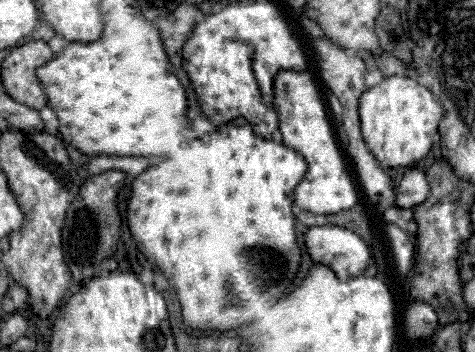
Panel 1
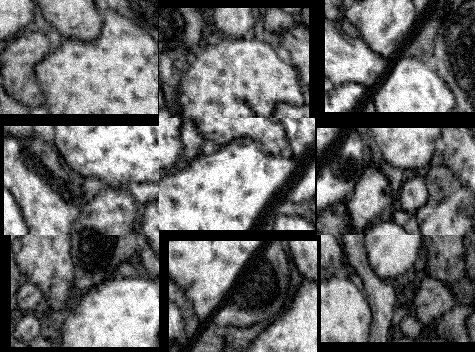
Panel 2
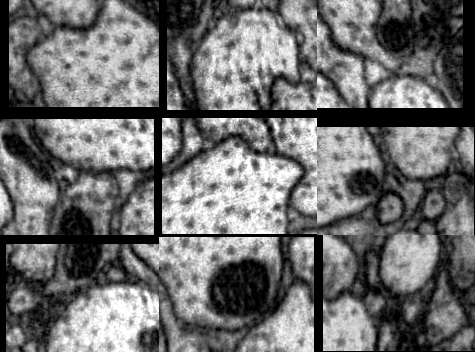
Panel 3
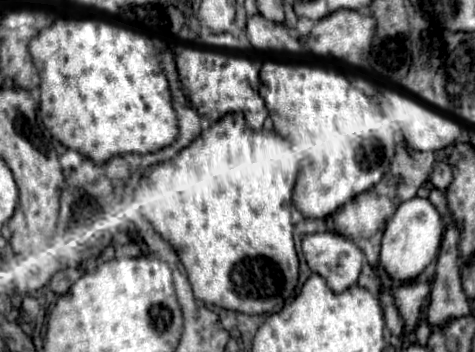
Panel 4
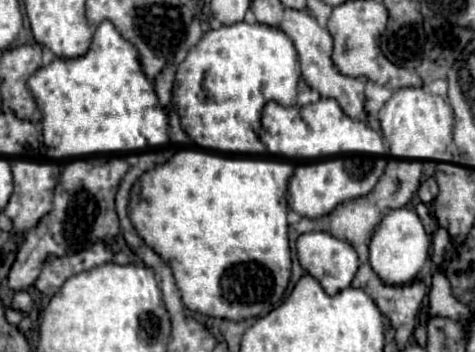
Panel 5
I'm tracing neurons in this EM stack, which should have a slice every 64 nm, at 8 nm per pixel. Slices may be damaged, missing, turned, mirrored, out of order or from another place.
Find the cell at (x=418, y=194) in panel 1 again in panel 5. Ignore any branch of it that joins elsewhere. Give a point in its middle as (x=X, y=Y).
(x=429, y=191)

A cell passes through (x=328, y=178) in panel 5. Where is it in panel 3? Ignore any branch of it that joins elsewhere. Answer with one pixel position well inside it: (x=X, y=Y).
(x=341, y=168)

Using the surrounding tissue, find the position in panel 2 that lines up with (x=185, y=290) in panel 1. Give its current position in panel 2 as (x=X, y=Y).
(x=200, y=302)

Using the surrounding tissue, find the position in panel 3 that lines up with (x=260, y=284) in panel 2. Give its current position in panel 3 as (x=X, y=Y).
(x=250, y=287)

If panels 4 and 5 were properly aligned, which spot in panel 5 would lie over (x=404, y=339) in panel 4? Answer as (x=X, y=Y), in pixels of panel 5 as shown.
(x=400, y=341)

